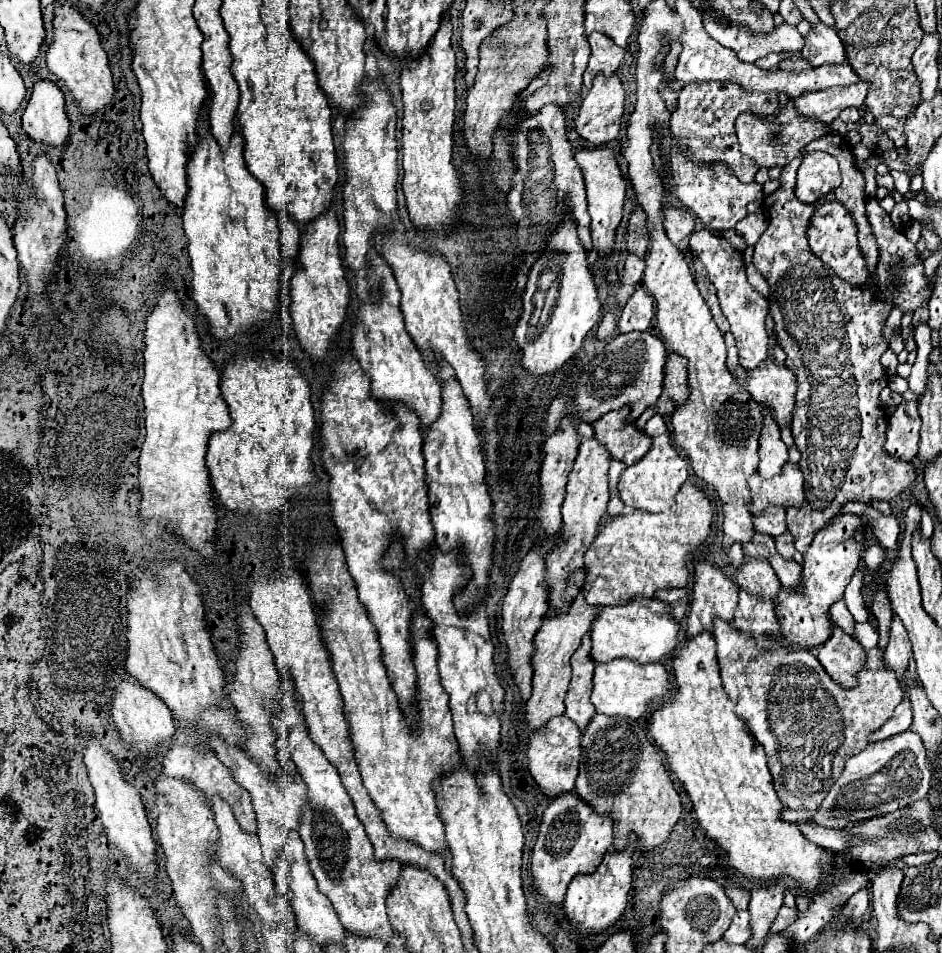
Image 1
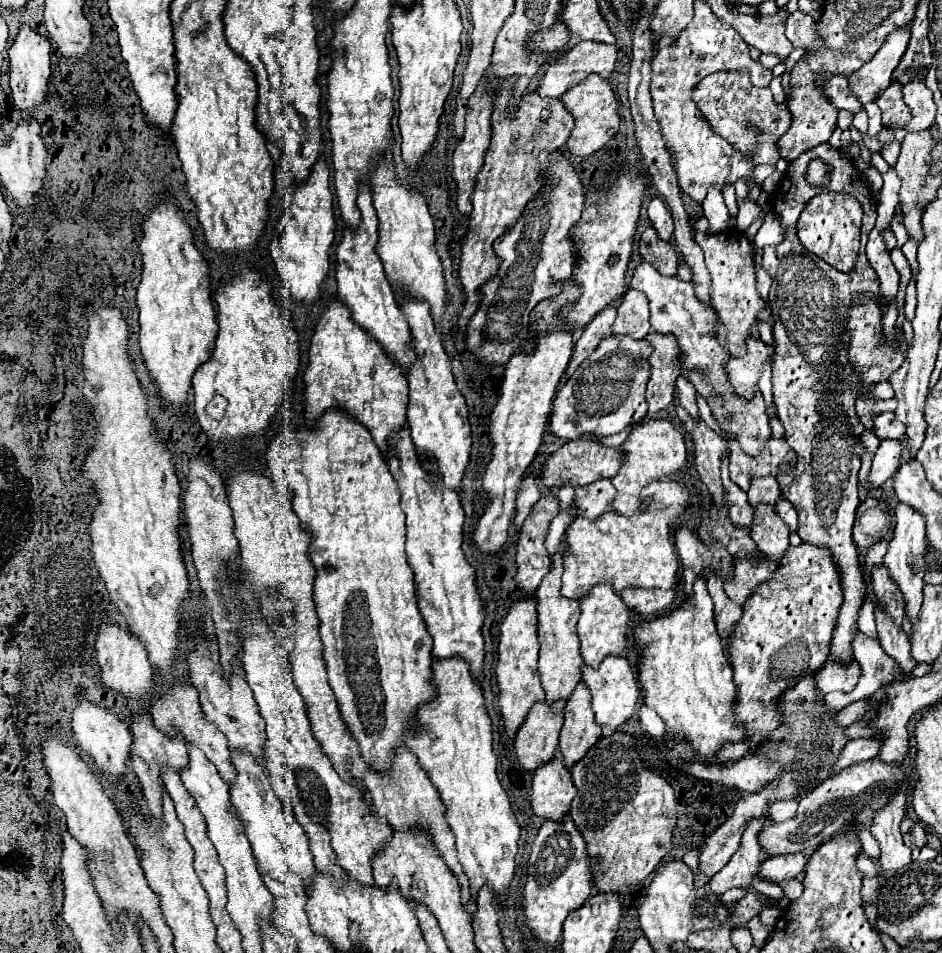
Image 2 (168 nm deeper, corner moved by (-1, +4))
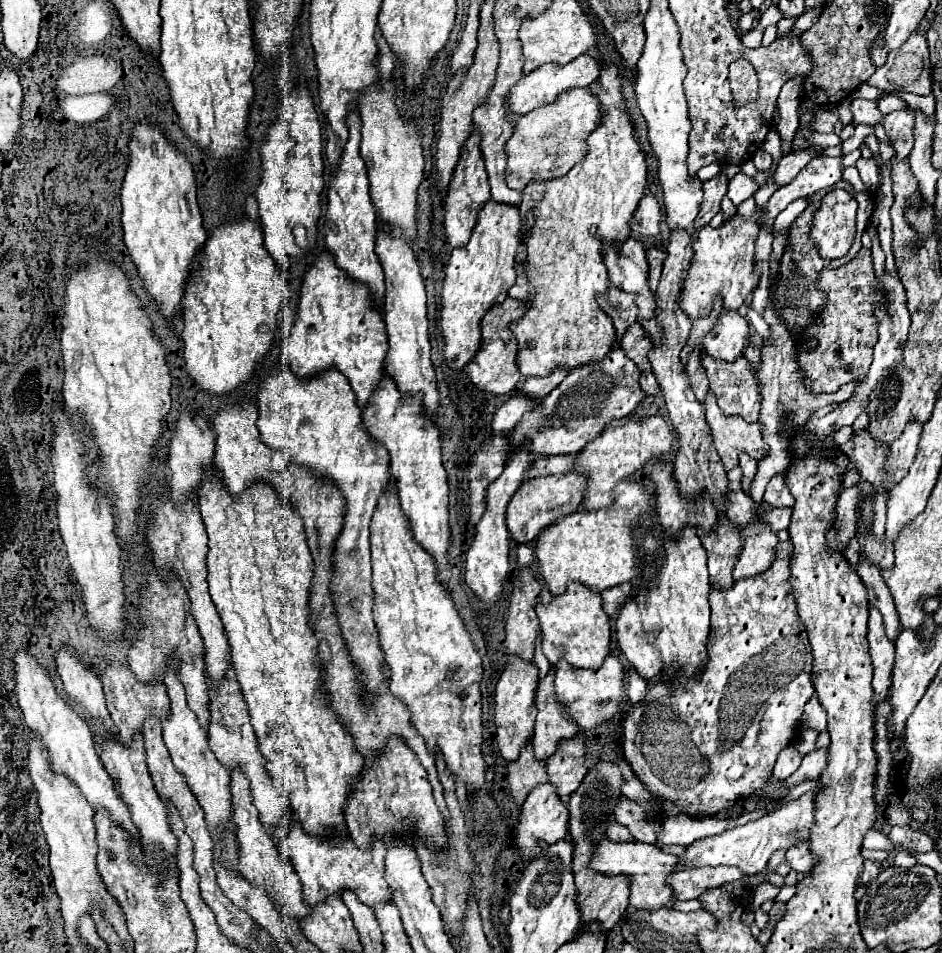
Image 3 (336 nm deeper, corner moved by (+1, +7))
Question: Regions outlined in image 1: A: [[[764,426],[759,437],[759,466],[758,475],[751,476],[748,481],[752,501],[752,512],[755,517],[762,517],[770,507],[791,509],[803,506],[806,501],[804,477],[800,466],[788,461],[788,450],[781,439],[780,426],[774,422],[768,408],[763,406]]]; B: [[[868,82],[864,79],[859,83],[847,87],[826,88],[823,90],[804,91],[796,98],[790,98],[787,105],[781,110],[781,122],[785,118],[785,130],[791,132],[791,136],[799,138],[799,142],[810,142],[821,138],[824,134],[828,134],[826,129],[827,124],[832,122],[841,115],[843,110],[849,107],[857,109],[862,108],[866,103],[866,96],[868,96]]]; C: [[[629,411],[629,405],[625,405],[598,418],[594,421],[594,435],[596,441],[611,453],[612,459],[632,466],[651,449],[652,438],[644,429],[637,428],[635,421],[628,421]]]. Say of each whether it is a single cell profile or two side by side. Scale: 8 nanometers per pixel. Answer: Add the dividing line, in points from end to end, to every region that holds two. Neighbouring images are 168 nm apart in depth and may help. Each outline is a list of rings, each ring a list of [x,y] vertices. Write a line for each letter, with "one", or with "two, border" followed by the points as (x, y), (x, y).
A: two, border (788, 461), (782, 466), (779, 473), (770, 478), (761, 478), (758, 474)
B: two, border (790, 98), (793, 107), (799, 113), (805, 117), (819, 120), (825, 125)
C: one

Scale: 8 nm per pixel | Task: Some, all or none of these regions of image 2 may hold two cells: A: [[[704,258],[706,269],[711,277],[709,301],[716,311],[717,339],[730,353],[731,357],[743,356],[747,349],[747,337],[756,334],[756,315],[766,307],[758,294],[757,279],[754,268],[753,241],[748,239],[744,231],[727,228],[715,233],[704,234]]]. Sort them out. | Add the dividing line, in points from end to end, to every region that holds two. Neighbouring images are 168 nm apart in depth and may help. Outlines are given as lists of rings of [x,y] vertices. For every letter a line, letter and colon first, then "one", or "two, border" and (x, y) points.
A: one

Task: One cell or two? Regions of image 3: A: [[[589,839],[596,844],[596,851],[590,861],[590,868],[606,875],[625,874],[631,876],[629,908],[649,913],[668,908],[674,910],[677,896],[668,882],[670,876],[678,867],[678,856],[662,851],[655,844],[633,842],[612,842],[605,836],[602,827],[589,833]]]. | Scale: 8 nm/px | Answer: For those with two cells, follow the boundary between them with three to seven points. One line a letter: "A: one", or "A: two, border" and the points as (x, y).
A: one

